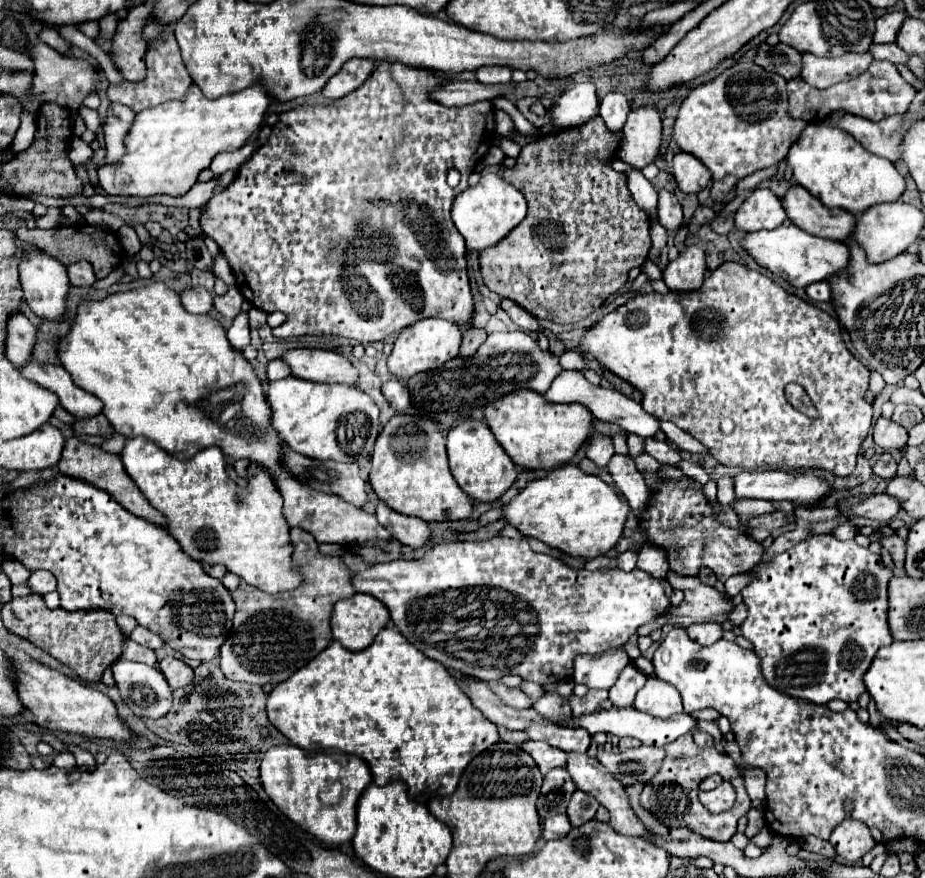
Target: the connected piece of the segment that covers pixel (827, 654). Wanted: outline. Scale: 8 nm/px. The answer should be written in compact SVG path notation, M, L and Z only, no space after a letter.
M810 535L806 541L798 543L796 547L792 547L792 549L788 549L784 553L778 553L778 555L774 555L768 561L760 561L754 569L750 569L748 571L750 583L740 593L742 599L744 599L744 603L746 603L746 607L748 607L748 617L740 625L740 633L742 633L742 637L746 637L752 643L754 653L760 657L762 675L764 675L766 683L770 687L774 687L776 691L784 693L784 695L798 697L798 699L808 699L810 703L816 703L816 705L824 705L824 703L828 703L832 699L842 699L846 703L856 701L866 691L862 675L870 667L876 651L880 647L890 645L894 641L892 635L890 635L888 623L886 623L886 587L888 587L888 583L886 583L888 581L886 579L886 571L888 571L888 579L890 579L892 571L882 563L880 555L870 553L870 549L860 547L856 541L840 541L834 535Z

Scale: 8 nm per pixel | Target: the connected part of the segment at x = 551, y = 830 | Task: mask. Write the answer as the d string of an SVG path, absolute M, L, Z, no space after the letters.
M554 815L550 819L544 821L544 827L542 827L542 837L546 841L552 841L552 839L562 839L568 835L568 831L572 829L570 821L566 815Z

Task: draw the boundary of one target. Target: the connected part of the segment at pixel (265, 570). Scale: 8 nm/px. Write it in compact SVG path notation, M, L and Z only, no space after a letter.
M144 437L126 439L126 445L120 453L122 465L130 479L138 485L144 497L168 519L168 533L180 543L182 551L200 563L220 563L228 567L230 573L236 573L246 583L266 591L266 593L282 593L294 589L302 583L302 577L292 569L292 543L288 537L288 523L282 515L282 495L276 491L270 475L259 471L246 485L240 487L234 483L226 471L226 459L220 447L206 447L198 451L194 457L180 461L172 455L164 453L152 441Z

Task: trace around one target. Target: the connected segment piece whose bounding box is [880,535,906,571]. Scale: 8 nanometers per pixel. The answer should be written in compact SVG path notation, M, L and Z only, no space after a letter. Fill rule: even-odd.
M890 535L890 537L884 537L882 541L882 547L888 549L888 553L892 555L894 559L894 565L896 565L896 571L904 571L904 557L906 557L906 541L898 535Z

